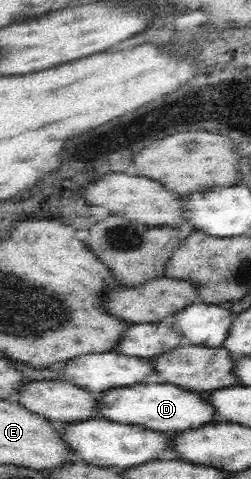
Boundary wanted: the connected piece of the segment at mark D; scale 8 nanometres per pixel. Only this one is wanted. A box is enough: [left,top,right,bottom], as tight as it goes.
[95,381,215,434]

